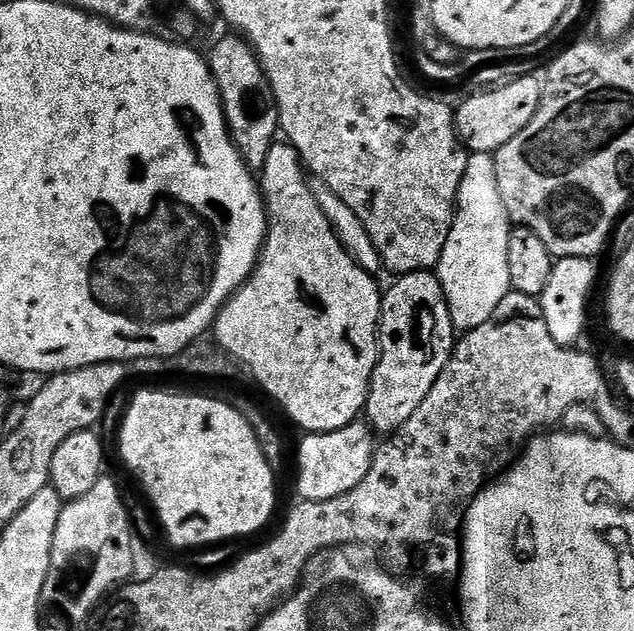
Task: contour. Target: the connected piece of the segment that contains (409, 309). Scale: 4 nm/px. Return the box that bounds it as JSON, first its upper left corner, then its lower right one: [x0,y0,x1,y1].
[366,271,458,434]

